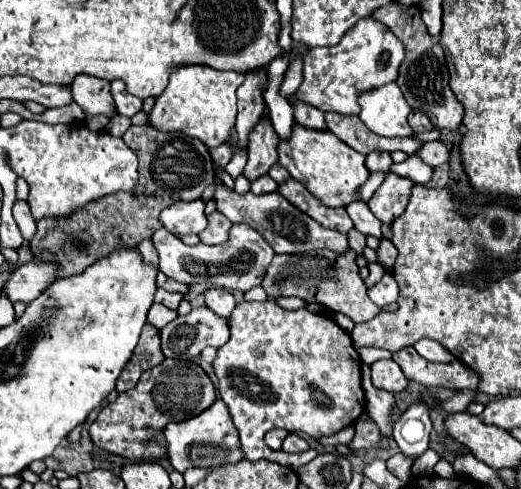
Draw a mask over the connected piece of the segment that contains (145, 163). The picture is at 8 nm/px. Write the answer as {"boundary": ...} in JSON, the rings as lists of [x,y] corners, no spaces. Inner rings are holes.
{"boundary":[[[152,123],[132,125],[122,139],[128,147],[132,147],[132,151],[136,151],[140,161],[140,181],[132,191],[106,195],[66,219],[38,221],[38,231],[30,249],[36,259],[60,263],[60,267],[64,267],[64,275],[60,277],[80,273],[96,259],[106,257],[112,251],[134,249],[140,241],[150,239],[152,231],[160,229],[158,217],[166,207],[178,201],[200,199],[204,189],[214,181],[212,157],[200,139],[188,137],[180,131],[160,131]]]}

